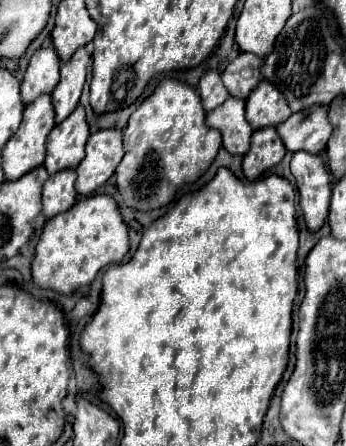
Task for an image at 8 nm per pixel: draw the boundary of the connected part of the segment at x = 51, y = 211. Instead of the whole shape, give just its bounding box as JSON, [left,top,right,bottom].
[43,169,77,217]

